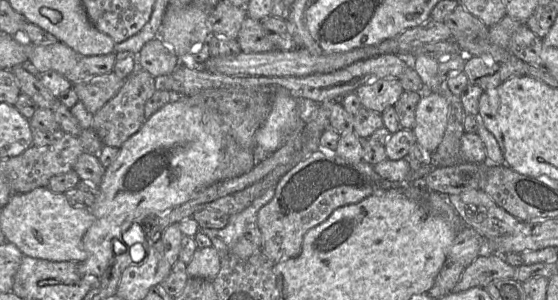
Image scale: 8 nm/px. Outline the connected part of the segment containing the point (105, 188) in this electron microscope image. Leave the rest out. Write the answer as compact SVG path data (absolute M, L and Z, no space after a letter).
M184 96L173 99L161 107L141 128L129 137L121 146L117 159L105 169L99 195L95 204L89 209L94 222L82 238L82 246L87 258L78 264L81 276L100 276L106 270L111 258L115 255L113 240L122 241L123 233L132 224L142 224L147 216L160 215L188 201L198 191L212 183L212 176L223 159L224 132L221 119L216 112L202 110L183 100Z

